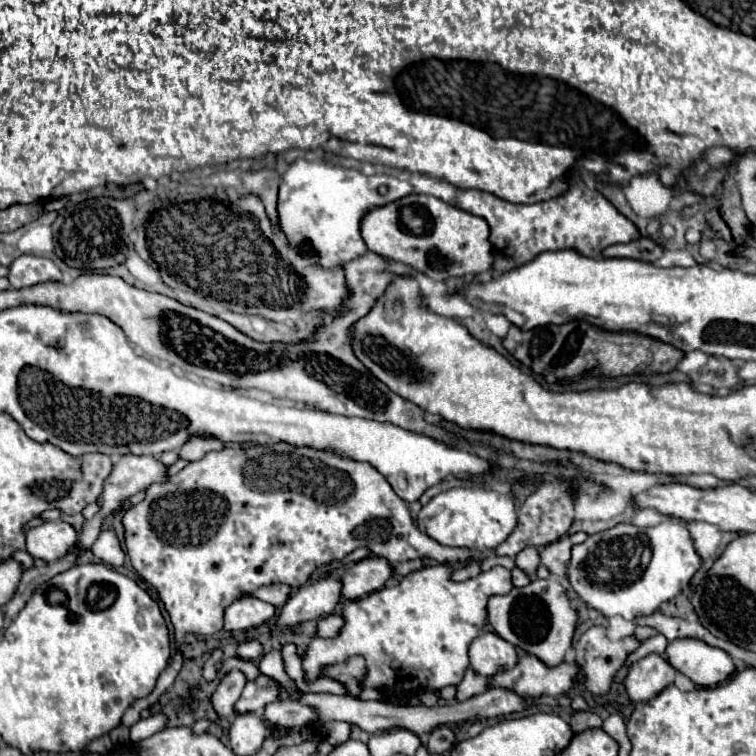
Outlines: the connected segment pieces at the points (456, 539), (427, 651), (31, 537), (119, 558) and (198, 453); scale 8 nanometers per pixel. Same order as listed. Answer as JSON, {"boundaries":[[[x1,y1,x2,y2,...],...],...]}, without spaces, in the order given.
{"boundaries":[[[455,487,441,491,421,507,417,527,441,545,489,551,499,547,517,527,517,513,509,495,481,487]],[[433,565,413,571,399,583,387,585,363,599,349,601,341,611,345,619,343,631,335,639,317,637,309,643,303,657,305,677,313,681,319,677,321,665,363,655,367,661,365,687,407,695,457,685,469,667,467,647,485,627,487,599,491,595,505,595,513,585,511,571,501,565,461,583,449,577,449,565]],[[49,521,27,531,27,553,47,563,65,557,77,545,77,531,63,521]],[[103,531,99,535,99,539,93,543,91,551,95,553,95,557,103,559,111,567,121,567,123,561,125,561,125,553,121,551,119,539,117,539,117,535,113,531]],[[189,437,181,449,179,449,179,459,185,459,185,461,195,461,195,459,201,459,207,451,213,451,213,449,221,449,223,443,217,441,217,439,205,439,205,437]]]}

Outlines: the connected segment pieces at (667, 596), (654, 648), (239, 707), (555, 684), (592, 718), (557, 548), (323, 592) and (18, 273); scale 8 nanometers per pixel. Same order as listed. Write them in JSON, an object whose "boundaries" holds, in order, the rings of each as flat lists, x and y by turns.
{"boundaries":[[[661,523,657,527,643,529,643,533,647,535,647,541,651,545,651,561,643,569,643,575,635,583,631,583,631,587,623,587,619,591,603,591,603,587,587,587,587,583,579,579,579,569,569,567,571,591,591,609,603,615,621,615,623,619,653,615,663,603,677,597,681,593,681,585,687,585,701,565,701,557,693,549,689,531,679,523]],[[655,635,655,637,651,637,651,639,647,639,647,641,641,641,641,645,639,645,633,653,629,653,625,665,629,667,633,661,637,661,637,659,649,655,649,653,659,653,659,655,663,655,665,647,667,647,667,639,665,639,663,635]],[[261,675,257,681,245,685,239,701,233,707,233,715,257,713,271,701,275,701,275,681]],[[525,655,515,667,505,669,489,677,489,687,511,689,521,699,533,699,541,695,561,695,573,687,579,675,577,663,561,663,557,667,545,667,537,657]],[[577,711,571,717,571,729,573,729,573,733,581,733,581,731,591,729,591,727,601,727,601,723,603,721,599,719,599,715,595,715,591,711]],[[573,533,573,535,565,535,563,539,549,543,547,547,539,549,539,557,541,557,541,565,545,565,549,571,557,573,557,575,565,575,569,557,571,557,571,547,575,543,581,543,587,539,587,533]],[[319,579,315,583,307,583,299,587,289,601,281,607,275,627,285,629,311,619,319,619,331,615,335,605,341,599,341,583,339,579]],[[21,255,9,267,9,277,7,279,9,279,13,289,23,289,23,287,39,285,39,283,61,281,61,271,47,257]]]}

